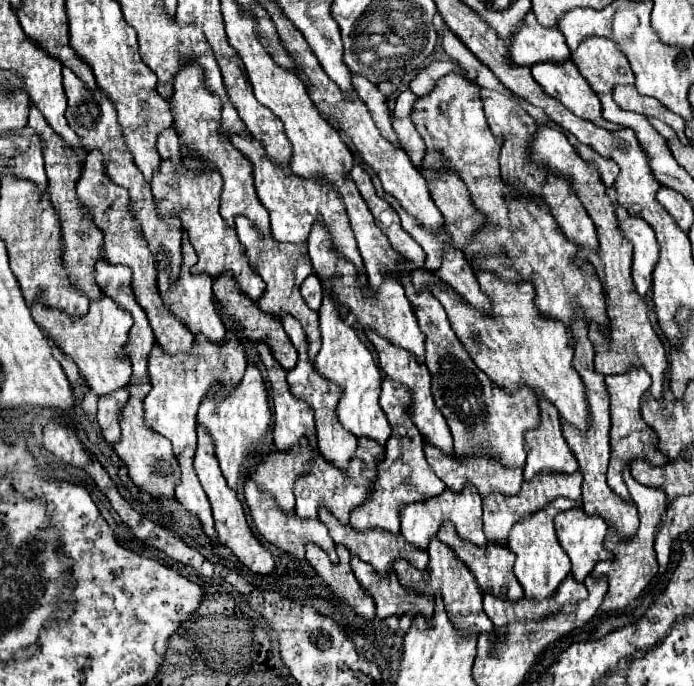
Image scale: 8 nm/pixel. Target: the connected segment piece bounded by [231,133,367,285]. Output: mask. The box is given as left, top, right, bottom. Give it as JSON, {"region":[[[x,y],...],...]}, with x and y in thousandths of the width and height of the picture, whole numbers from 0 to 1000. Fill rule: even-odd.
{"region":[[[333,194],[333,208],[365,238],[367,243],[367,273],[370,273],[370,284],[376,290],[376,296],[385,302],[388,313],[390,313],[390,337],[393,345],[399,351],[422,351],[422,354],[437,354],[445,345],[445,337],[454,325],[454,319],[465,316],[471,337],[477,340],[480,348],[480,360],[497,375],[503,378],[514,395],[517,395],[517,410],[520,415],[529,415],[526,398],[523,398],[523,380],[514,363],[514,351],[509,345],[506,328],[503,328],[503,316],[494,299],[494,290],[488,287],[486,276],[471,264],[471,261],[437,261],[437,258],[425,258],[425,252],[405,246],[402,241],[396,241],[385,223],[382,214],[365,200],[365,197],[344,197],[344,194]]]}

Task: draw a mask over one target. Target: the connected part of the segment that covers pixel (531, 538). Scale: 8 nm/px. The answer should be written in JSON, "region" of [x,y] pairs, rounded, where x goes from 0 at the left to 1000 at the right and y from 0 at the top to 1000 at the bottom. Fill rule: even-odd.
{"region":[[[803,724],[803,730],[794,730],[794,736],[777,742],[774,748],[765,748],[762,754],[756,754],[739,765],[739,771],[733,777],[733,797],[745,809],[742,841],[748,844],[759,873],[794,870],[800,864],[800,859],[805,856],[805,850],[820,838],[823,818],[803,789],[797,757],[803,748],[826,742],[826,739],[829,739],[829,730],[823,730],[817,724]]]}

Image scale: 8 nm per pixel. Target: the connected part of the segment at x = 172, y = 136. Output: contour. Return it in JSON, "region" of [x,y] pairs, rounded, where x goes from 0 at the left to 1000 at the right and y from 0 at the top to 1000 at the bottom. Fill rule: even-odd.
{"region":[[[246,185],[229,194],[226,220],[232,223],[235,232],[246,232],[249,238],[258,235],[258,226],[261,226],[261,220],[258,220],[258,200],[255,200],[255,194]]]}

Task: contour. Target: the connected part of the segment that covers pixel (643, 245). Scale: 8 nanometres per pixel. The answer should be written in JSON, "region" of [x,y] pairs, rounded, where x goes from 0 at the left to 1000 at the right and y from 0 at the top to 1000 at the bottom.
{"region":[[[906,316],[892,328],[898,343],[912,354],[912,410],[918,427],[929,433],[929,427],[938,421],[938,398],[947,386],[947,369],[950,369],[944,340],[927,319],[915,316]]]}

